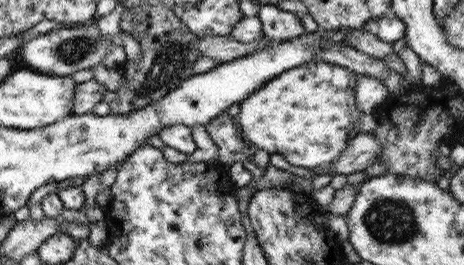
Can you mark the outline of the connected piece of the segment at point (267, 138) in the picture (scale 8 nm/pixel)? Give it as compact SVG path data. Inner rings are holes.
M323 60L309 61L285 70L262 84L257 92L253 92L238 104L239 112L234 121L242 136L257 148L267 150L269 154L283 152L283 160L291 166L315 168L333 162L345 150L347 142L357 133L354 130L359 126L359 116L362 112L355 104L355 83L356 74L351 69L329 64Z

